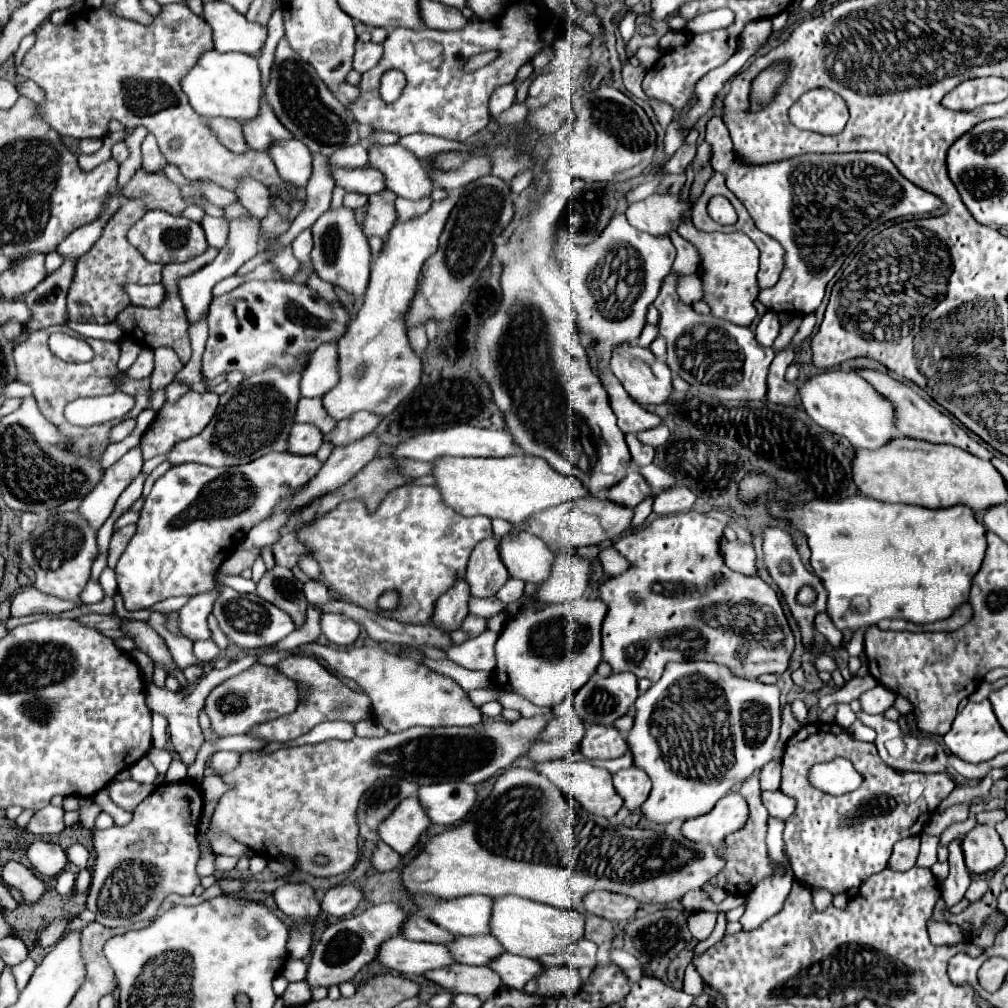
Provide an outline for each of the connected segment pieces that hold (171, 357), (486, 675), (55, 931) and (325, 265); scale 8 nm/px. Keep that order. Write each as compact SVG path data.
M156 348L154 350L154 372L150 376L150 392L154 394L156 390L166 388L182 366L184 364L178 360L178 356L170 348Z
M424 658L424 664L434 670L434 672L440 672L442 676L448 676L452 680L456 680L464 692L470 692L470 690L476 690L476 688L490 688L494 684L492 680L492 674L490 672L472 672L472 670L466 670L454 662L434 662L430 658Z
M58 918L58 920L54 920L52 924L48 924L48 926L40 932L38 944L44 946L44 948L54 946L54 944L62 938L62 934L66 932L66 928L68 928L68 920L66 920L66 918Z
M342 206L338 210L324 212L314 222L312 236L314 236L314 248L310 252L310 262L314 272L324 282L330 282L332 286L342 288L354 298L364 296L368 286L368 276L370 276L370 246L354 218L354 210Z

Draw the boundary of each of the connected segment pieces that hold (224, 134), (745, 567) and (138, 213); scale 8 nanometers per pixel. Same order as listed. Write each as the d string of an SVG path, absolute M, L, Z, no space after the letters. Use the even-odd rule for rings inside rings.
M206 120L210 130L218 136L218 140L232 152L244 152L248 146L244 142L240 124L236 120Z
M728 542L722 550L724 562L730 570L744 576L760 576L756 564L756 552L752 546L740 546L740 542Z
M126 200L120 210L112 216L112 220L106 224L100 240L76 262L76 274L72 280L72 286L68 290L68 318L75 322L92 322L106 324L112 322L118 316L120 310L124 310L130 302L128 296L122 292L122 284L126 282L144 282L144 284L156 284L160 282L160 270L162 264L152 264L144 260L144 256L132 248L126 240L126 232L130 226L140 220L146 214L140 200Z

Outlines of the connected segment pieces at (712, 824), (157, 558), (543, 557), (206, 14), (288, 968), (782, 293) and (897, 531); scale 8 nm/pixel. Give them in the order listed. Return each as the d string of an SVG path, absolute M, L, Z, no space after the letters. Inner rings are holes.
M730 792L728 796L722 796L722 800L716 802L712 812L686 820L682 824L682 832L692 842L702 844L718 844L724 840L724 836L744 828L748 822L748 804L738 792Z
M278 452L230 468L172 466L156 480L142 506L138 532L116 564L118 592L126 610L142 610L172 596L210 590L216 584L214 574L224 562L224 552L234 546L242 532L246 534L262 522L286 494L314 478L320 468L322 462L316 456Z
M514 530L500 540L500 558L512 578L540 584L550 576L554 554L538 536L526 530Z
M208 2L202 6L202 18L212 28L216 52L244 52L256 56L266 40L266 28L248 22L225 2Z
M288 960L288 962L284 964L282 976L284 976L288 982L302 982L304 976L306 976L306 962L302 962L302 960Z
M714 116L706 126L706 142L712 146L712 166L716 172L724 174L726 186L740 198L740 202L750 212L754 224L768 236L776 238L784 248L784 270L778 284L770 290L760 290L758 300L772 312L794 312L807 315L816 312L826 294L826 284L840 270L848 254L864 240L864 236L878 224L900 216L926 214L942 208L942 200L910 184L898 168L880 152L852 152L852 154L804 154L776 164L752 166L742 162L734 148L730 134L724 128L720 116Z
M850 496L838 502L832 500L812 500L812 504L804 504L804 502L790 502L790 504L780 504L776 500L766 500L764 508L768 514L772 514L774 518L784 518L790 520L790 526L804 532L804 536L808 538L808 546L812 552L810 564L814 568L814 574L822 580L826 594L828 594L828 606L826 612L832 618L834 626L844 632L844 628L848 628L852 632L852 640L848 640L848 644L844 644L844 648L848 650L850 656L858 656L864 650L864 632L868 630L868 626L876 626L880 620L884 618L902 618L902 620L910 620L916 624L926 624L926 622L936 622L936 620L944 620L948 618L962 602L968 600L970 594L970 584L972 584L972 576L978 572L984 552L986 552L986 538L984 538L984 526L980 522L974 520L974 512L964 506L964 504L956 504L950 508L942 508L942 510L930 510L930 508L922 508L922 506L908 506L908 504L886 504L868 496Z

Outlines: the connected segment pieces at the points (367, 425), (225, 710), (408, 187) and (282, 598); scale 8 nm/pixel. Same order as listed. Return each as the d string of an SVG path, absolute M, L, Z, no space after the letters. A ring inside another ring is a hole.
M358 412L350 418L344 418L338 422L338 426L324 436L326 442L332 442L334 446L340 446L340 444L348 444L348 442L354 442L358 438L362 438L364 434L372 432L378 424L380 424L382 416L374 414L374 412Z
M252 664L252 668L228 678L220 686L216 686L208 698L206 698L206 714L210 718L210 724L216 734L220 736L232 736L232 734L246 734L256 724L268 722L272 718L290 714L296 710L298 692L296 684L288 680L276 666L264 666L264 664Z
M368 144L368 156L370 166L384 174L388 190L398 196L418 200L422 196L430 196L434 190L434 184L430 182L426 170L422 170L420 160L400 144Z
M276 566L274 570L266 572L262 580L258 582L258 594L268 600L270 604L276 604L276 608L288 612L292 616L296 628L302 628L306 620L306 608L308 600L302 590L302 582L298 582L288 568Z

